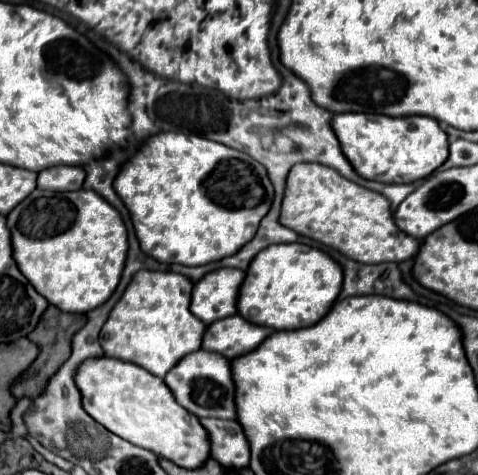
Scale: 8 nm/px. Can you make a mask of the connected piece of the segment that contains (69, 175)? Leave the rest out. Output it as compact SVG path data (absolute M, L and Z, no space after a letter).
M53 166L49 170L41 170L37 178L37 188L41 190L79 190L85 180L85 170L77 166Z

